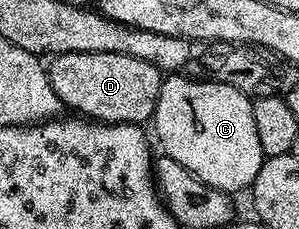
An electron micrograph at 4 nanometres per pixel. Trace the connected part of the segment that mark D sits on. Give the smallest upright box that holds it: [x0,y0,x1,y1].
[47,53,163,125]

